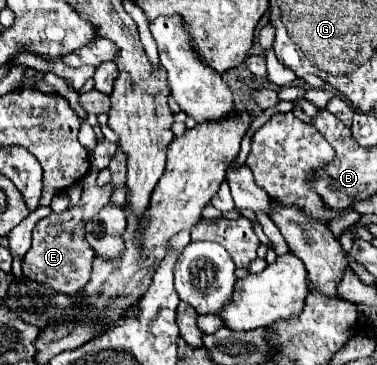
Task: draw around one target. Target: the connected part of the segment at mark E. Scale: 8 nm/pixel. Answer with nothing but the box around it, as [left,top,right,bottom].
[22,169,112,295]

